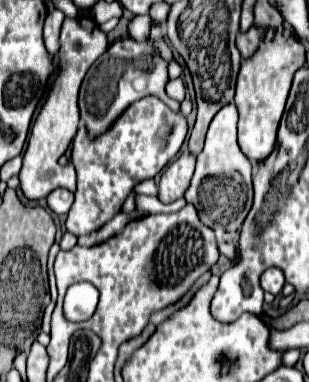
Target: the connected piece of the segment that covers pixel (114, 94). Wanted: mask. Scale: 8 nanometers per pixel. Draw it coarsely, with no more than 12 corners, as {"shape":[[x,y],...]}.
{"shape":[[133,38],[117,40],[79,90],[91,138],[149,94],[165,94],[167,62]]}

